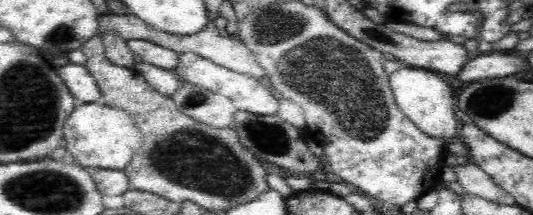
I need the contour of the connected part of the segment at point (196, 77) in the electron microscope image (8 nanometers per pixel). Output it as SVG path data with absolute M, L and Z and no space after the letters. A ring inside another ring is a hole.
M179 53L179 64L174 70L181 81L201 85L215 94L230 98L238 111L247 111L264 117L278 114L279 99L269 91L268 83L260 79L229 70L193 53Z

